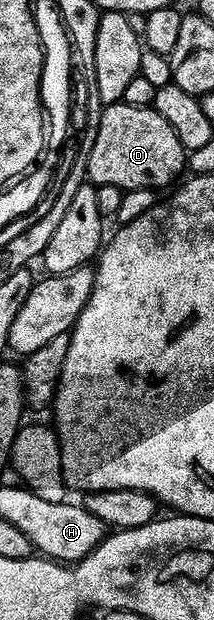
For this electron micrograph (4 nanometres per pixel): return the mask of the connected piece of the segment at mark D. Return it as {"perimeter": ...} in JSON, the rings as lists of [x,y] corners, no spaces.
{"perimeter":[[[125,101],[114,102],[112,106],[103,106],[101,112],[103,115],[99,118],[99,123],[94,123],[93,128],[97,132],[97,140],[93,140],[93,152],[89,152],[87,157],[87,176],[86,181],[90,185],[98,188],[101,186],[112,186],[113,188],[121,188],[124,192],[128,190],[153,190],[162,191],[162,186],[167,186],[182,170],[185,170],[185,151],[181,140],[177,140],[177,132],[173,132],[173,127],[165,121],[165,116],[158,114],[151,106],[130,106]]]}

